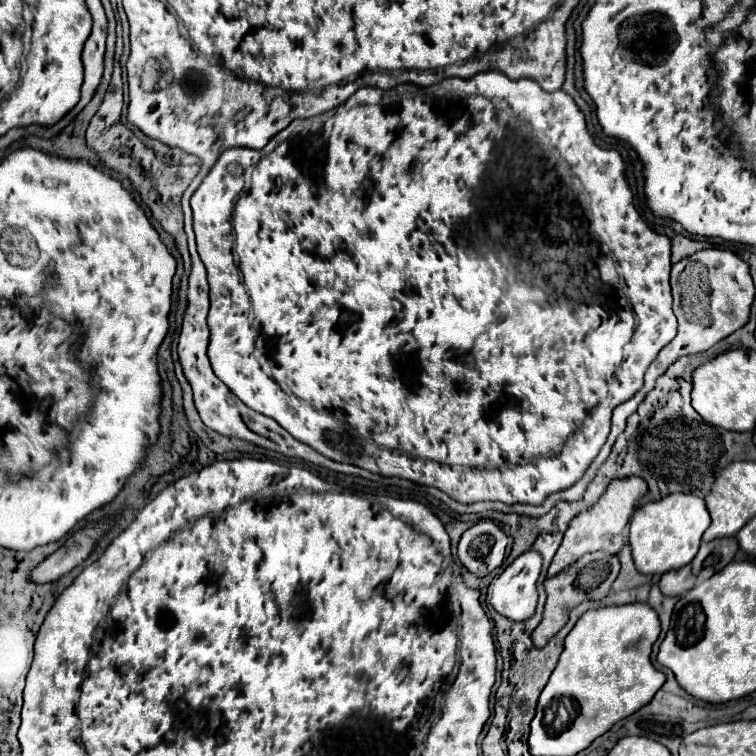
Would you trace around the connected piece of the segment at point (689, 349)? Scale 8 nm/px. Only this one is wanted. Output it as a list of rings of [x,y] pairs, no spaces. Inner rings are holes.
[[[702,250],[702,252],[696,252],[696,254],[676,262],[672,266],[670,280],[672,280],[672,296],[674,296],[672,308],[674,308],[674,314],[678,318],[678,334],[676,334],[676,338],[670,344],[666,344],[666,348],[662,348],[662,352],[658,352],[656,360],[646,370],[644,386],[628,402],[624,402],[618,408],[614,408],[612,432],[608,434],[608,440],[606,440],[604,448],[600,450],[600,454],[596,456],[596,460],[590,464],[590,468],[586,470],[582,480],[578,480],[572,488],[556,492],[556,494],[550,494],[540,506],[512,504],[512,506],[508,506],[508,512],[516,512],[516,514],[538,518],[538,516],[546,514],[550,508],[554,508],[560,500],[568,500],[568,502],[570,500],[580,500],[584,490],[586,490],[586,486],[596,476],[596,470],[608,458],[616,436],[626,428],[626,418],[638,408],[638,404],[644,400],[644,396],[654,388],[656,378],[660,374],[664,374],[668,370],[668,366],[672,362],[676,362],[678,358],[710,350],[714,344],[718,344],[720,340],[724,340],[726,336],[730,336],[732,332],[736,332],[738,328],[742,328],[748,322],[748,314],[750,314],[752,300],[754,300],[755,287],[752,284],[750,272],[748,272],[748,264],[744,260],[740,260],[736,254],[726,252],[726,250]]]

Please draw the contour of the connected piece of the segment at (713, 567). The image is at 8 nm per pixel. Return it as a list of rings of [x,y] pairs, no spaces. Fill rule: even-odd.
[[[720,538],[702,544],[692,560],[692,570],[698,582],[708,580],[716,572],[720,572],[728,562],[732,562],[736,550],[738,550],[736,538]]]

